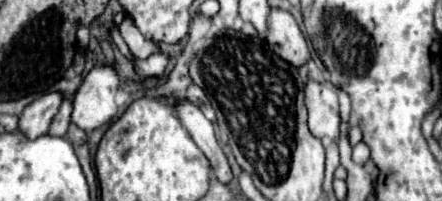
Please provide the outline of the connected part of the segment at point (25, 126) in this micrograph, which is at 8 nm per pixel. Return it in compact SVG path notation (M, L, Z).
M45 93L37 97L31 105L25 107L25 111L19 117L19 131L25 133L29 139L37 139L39 135L45 135L49 129L51 119L59 111L63 101L61 93Z

